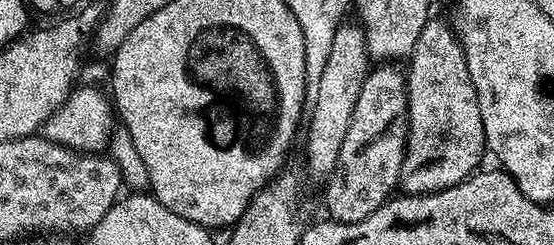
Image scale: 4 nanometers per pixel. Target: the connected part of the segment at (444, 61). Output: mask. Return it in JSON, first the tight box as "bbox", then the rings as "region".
{"bbox":[398,17,487,195],"region":[[[431,17],[424,25],[424,29],[420,29],[420,37],[416,40],[416,49],[412,49],[408,60],[410,71],[405,72],[406,77],[406,96],[408,97],[408,121],[410,128],[408,129],[408,137],[406,138],[406,156],[402,162],[400,169],[400,177],[398,178],[398,187],[407,195],[431,195],[437,191],[447,191],[449,187],[454,187],[458,183],[462,183],[469,175],[473,175],[479,170],[482,154],[487,154],[486,134],[484,133],[484,121],[480,117],[480,101],[476,97],[476,89],[472,85],[472,77],[468,73],[468,61],[464,57],[464,49],[462,43],[458,39],[457,30],[453,26],[450,27],[444,20],[438,17]]]}

